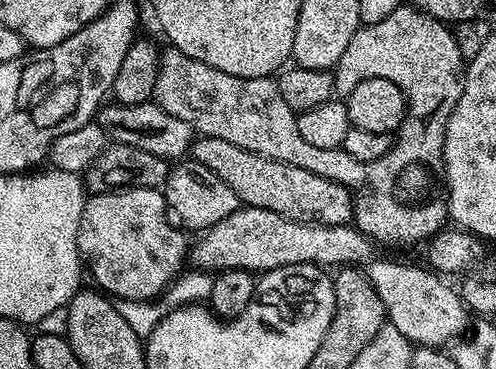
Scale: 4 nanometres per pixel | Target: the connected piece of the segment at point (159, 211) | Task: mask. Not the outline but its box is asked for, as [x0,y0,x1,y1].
[77,186,189,302]

